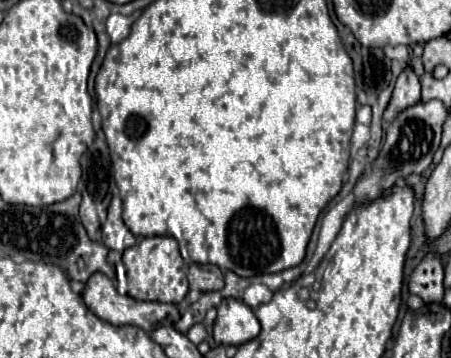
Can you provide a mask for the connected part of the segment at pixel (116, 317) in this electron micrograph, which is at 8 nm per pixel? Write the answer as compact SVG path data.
M93 273L87 283L85 289L81 293L85 305L103 321L109 321L113 325L135 325L141 327L145 333L151 333L155 327L159 325L169 325L175 323L179 319L179 309L171 303L151 303L151 301L137 301L129 295L119 295L119 291L115 289L113 281L109 277L105 277L103 273Z

